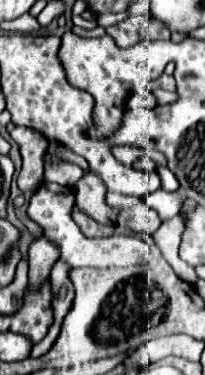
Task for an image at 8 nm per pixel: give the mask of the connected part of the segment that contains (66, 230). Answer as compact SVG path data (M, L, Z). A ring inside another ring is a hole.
M44 182L33 194L27 214L33 222L43 228L43 236L59 248L59 260L67 262L67 266L91 266L91 268L109 268L109 266L133 266L147 264L151 260L149 246L131 236L131 250L127 250L127 236L121 234L121 240L87 240L79 226L73 222L72 209L75 204L75 194L71 188L62 187L55 183Z

